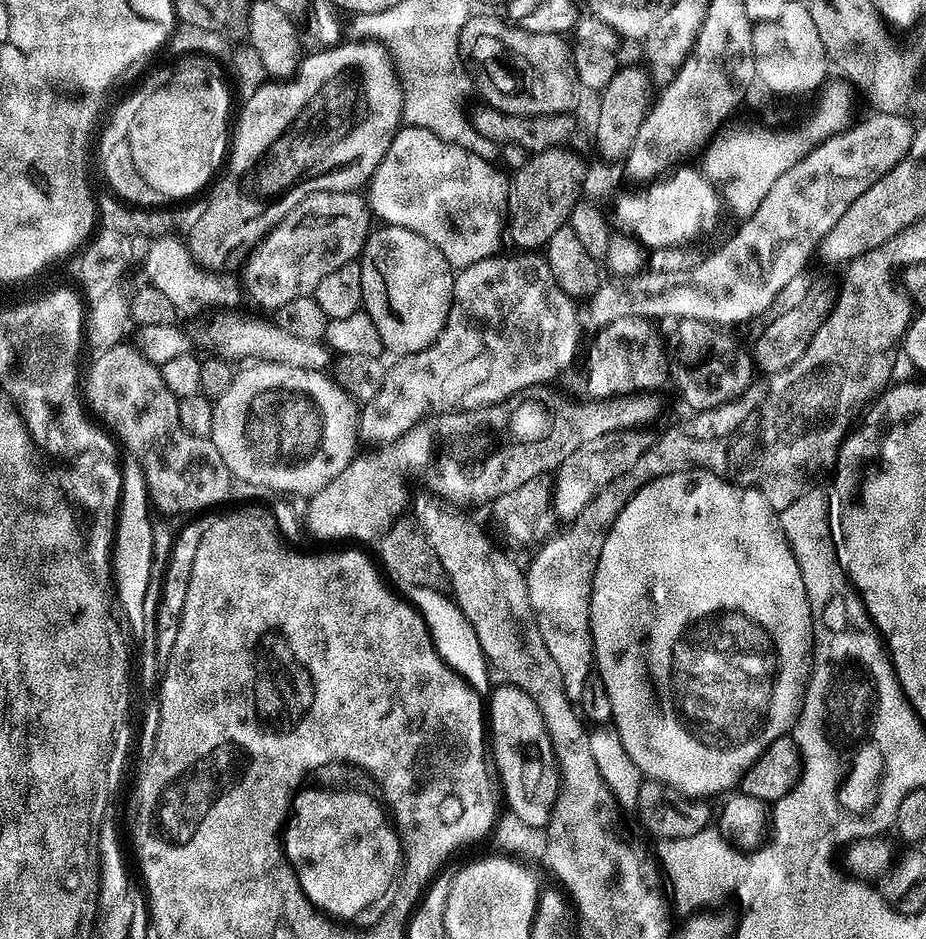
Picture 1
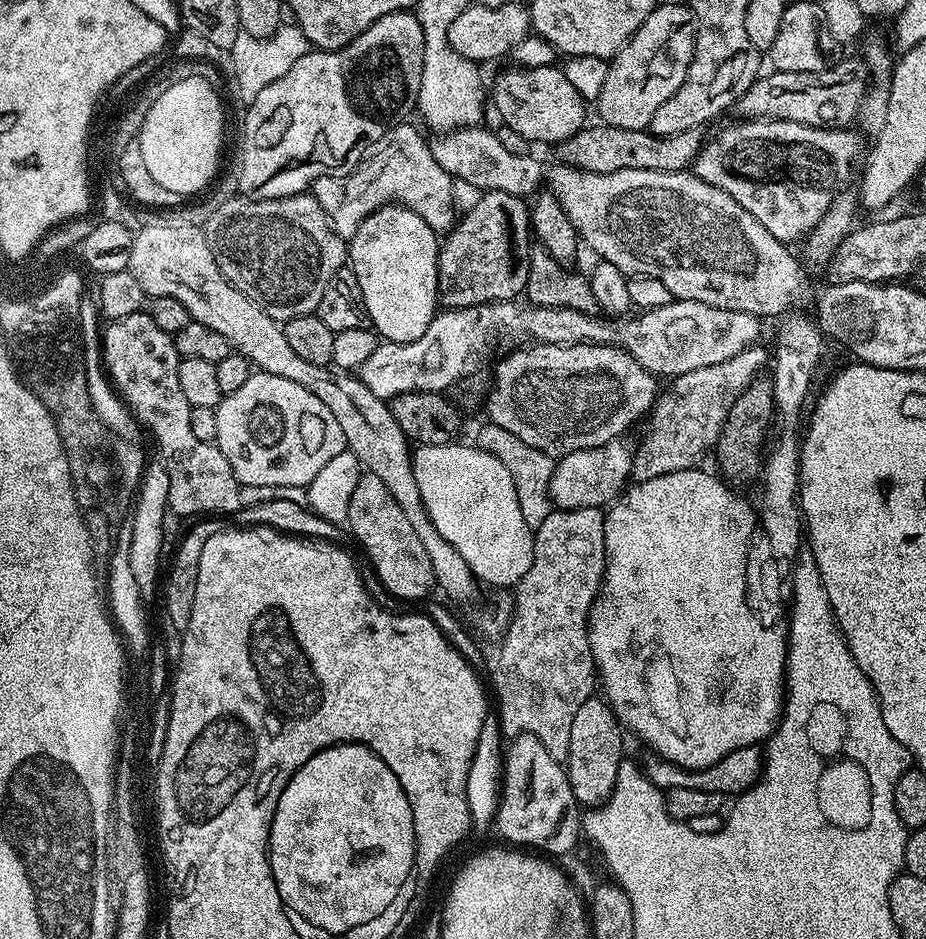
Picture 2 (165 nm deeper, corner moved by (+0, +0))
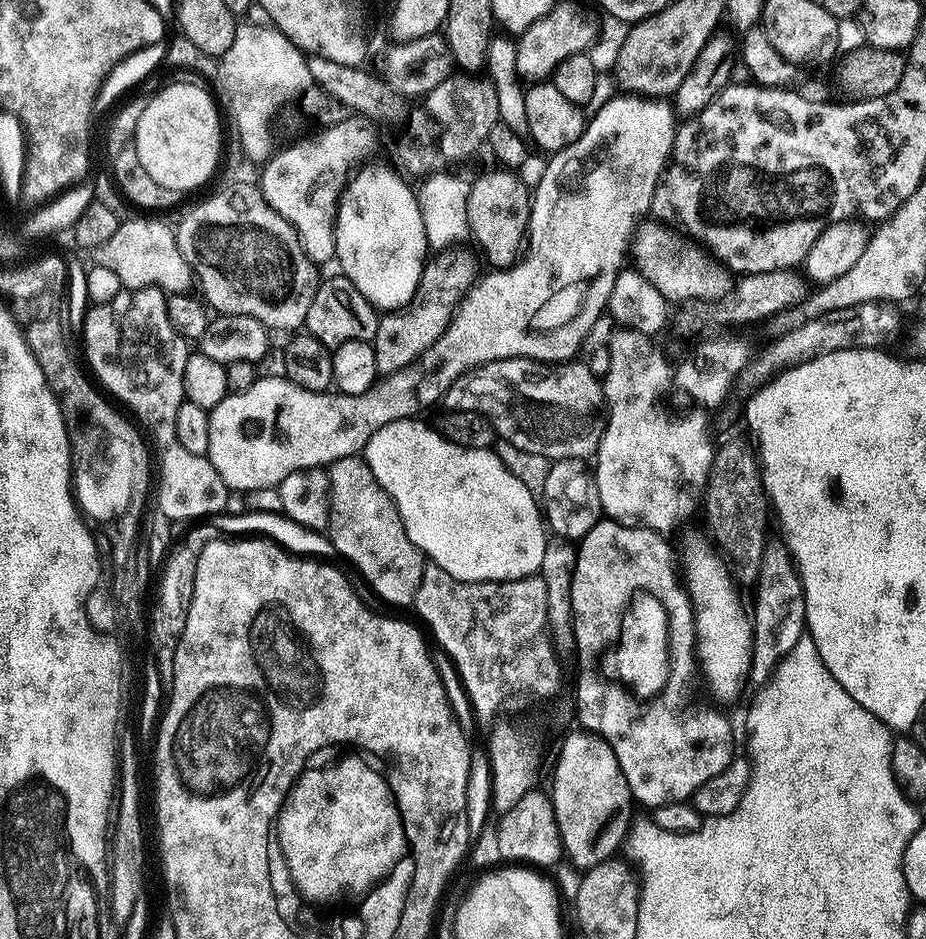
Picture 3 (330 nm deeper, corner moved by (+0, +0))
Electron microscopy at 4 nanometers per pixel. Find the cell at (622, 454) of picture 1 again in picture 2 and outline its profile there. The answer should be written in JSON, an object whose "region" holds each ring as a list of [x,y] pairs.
{"region":[[[753,346],[742,350],[742,354],[734,354],[734,358],[726,358],[726,362],[714,362],[714,366],[702,366],[698,370],[690,370],[681,376],[671,377],[669,384],[672,385],[669,386],[668,392],[661,391],[653,405],[650,419],[647,421],[648,433],[641,438],[640,444],[638,440],[635,445],[631,475],[633,481],[649,480],[658,478],[662,474],[674,474],[678,470],[695,468],[707,452],[709,455],[715,449],[716,440],[722,434],[730,408],[737,401],[738,396],[750,386],[752,380],[765,371],[764,363],[766,365],[769,363],[769,349],[760,347]]]}

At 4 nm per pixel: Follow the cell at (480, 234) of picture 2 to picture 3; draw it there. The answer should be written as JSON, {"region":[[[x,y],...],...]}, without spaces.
{"region":[[[458,246],[435,253],[424,265],[419,286],[407,309],[385,313],[372,341],[378,373],[388,375],[409,365],[442,336],[458,305],[476,284],[478,273],[470,251]]]}

